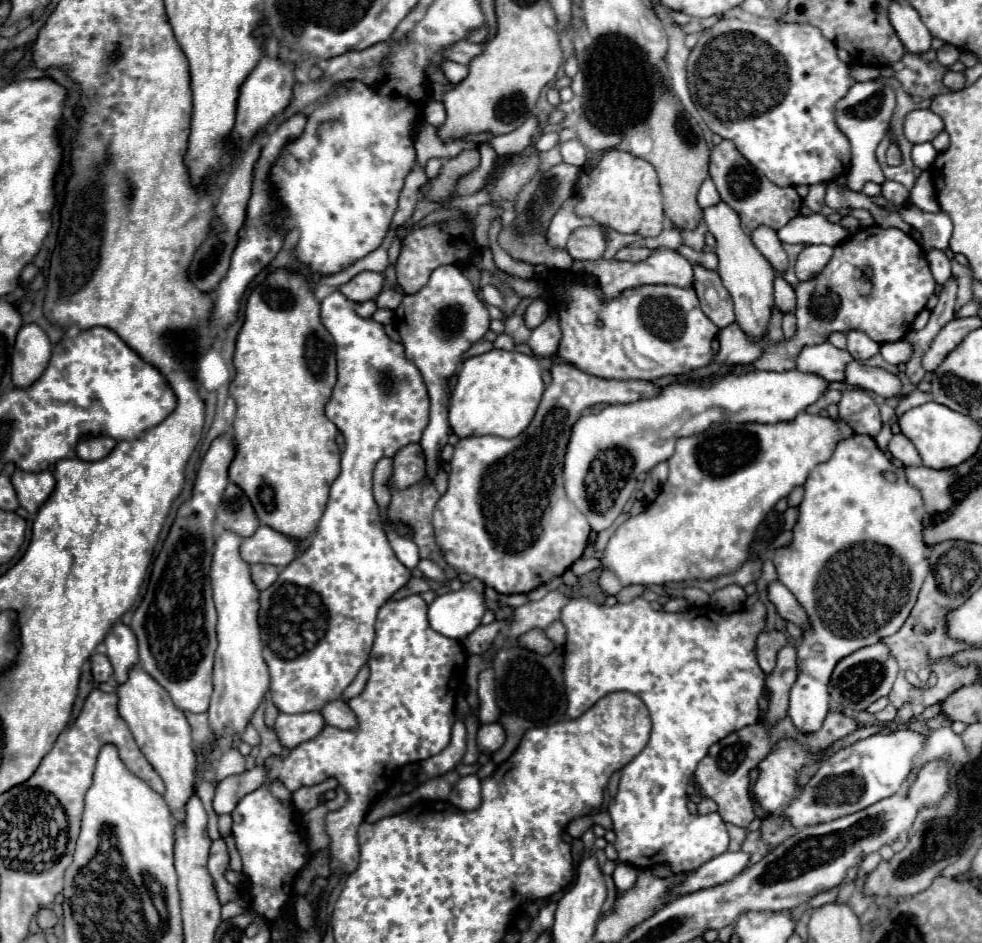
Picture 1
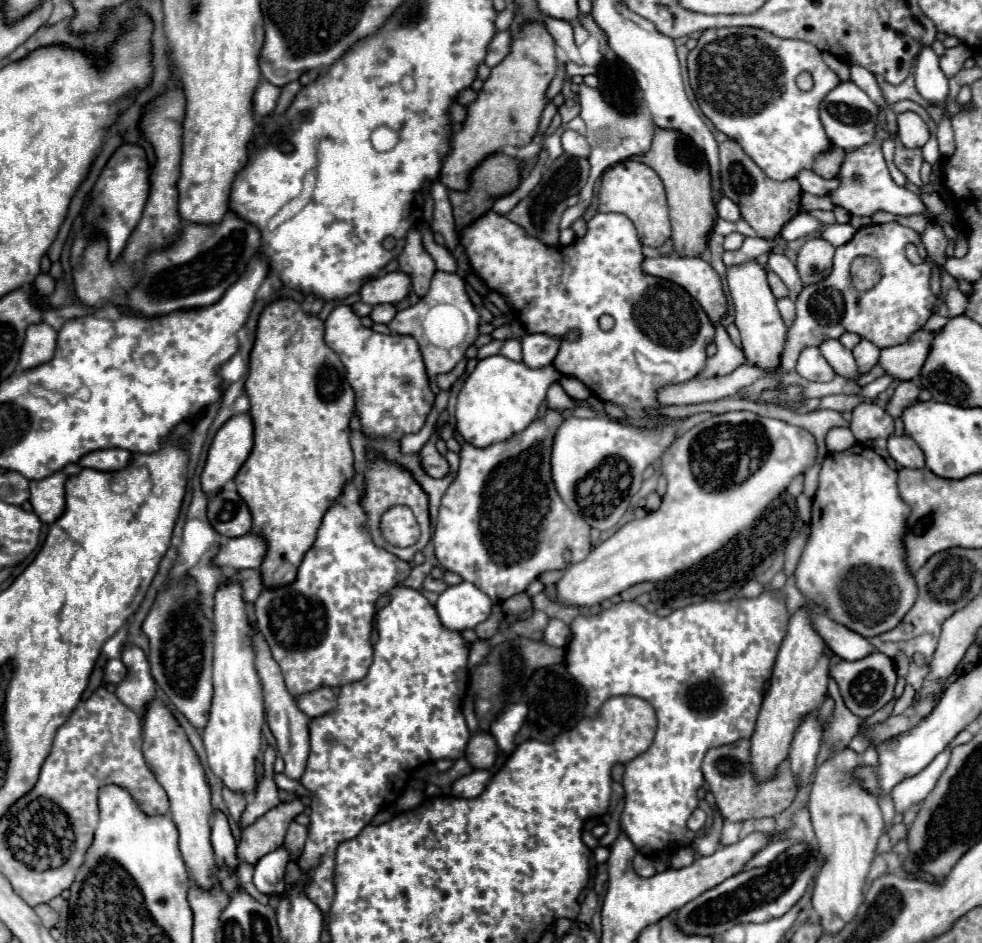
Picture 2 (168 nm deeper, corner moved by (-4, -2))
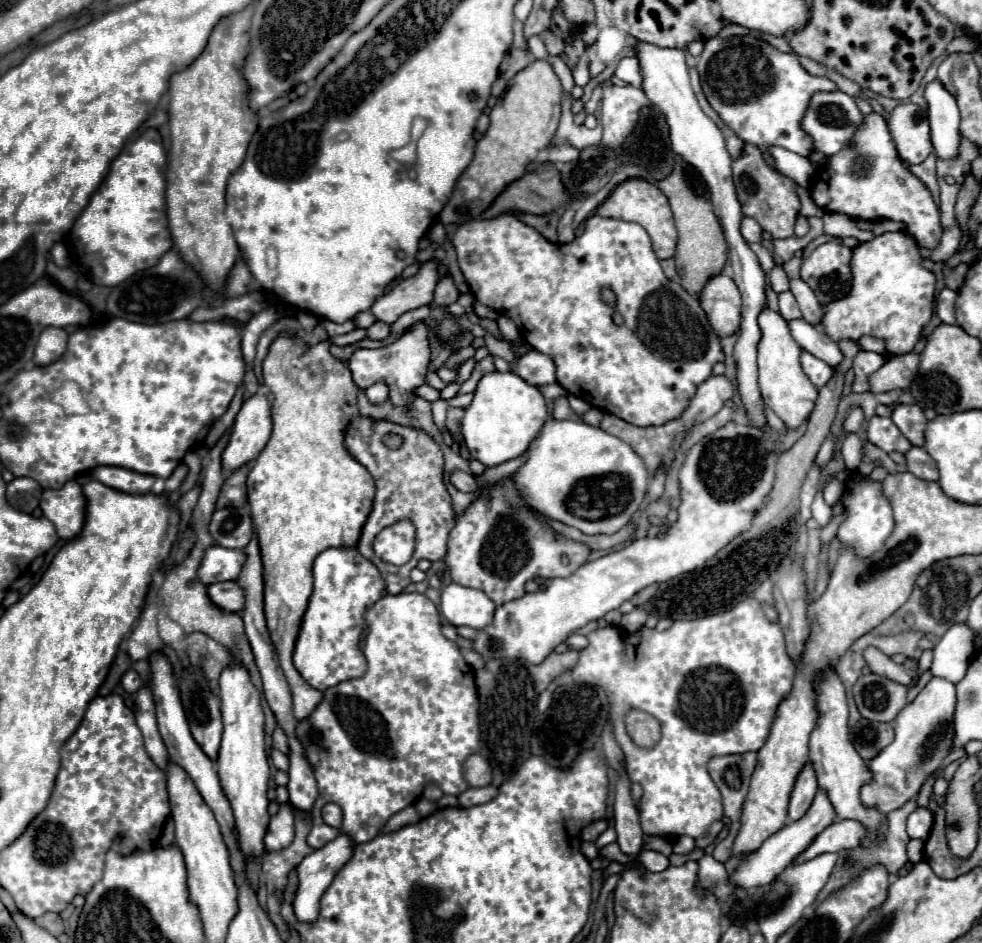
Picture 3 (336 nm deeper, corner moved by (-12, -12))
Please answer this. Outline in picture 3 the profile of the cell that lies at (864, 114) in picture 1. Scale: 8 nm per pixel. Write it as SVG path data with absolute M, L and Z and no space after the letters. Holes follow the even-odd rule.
M832 90L832 92L816 92L810 98L808 110L802 118L802 130L812 138L814 150L824 154L824 156L832 156L836 152L840 152L840 148L844 148L844 144L852 142L854 130L860 126L862 122L862 112L858 110L858 106L854 104L854 98L840 92L840 90Z

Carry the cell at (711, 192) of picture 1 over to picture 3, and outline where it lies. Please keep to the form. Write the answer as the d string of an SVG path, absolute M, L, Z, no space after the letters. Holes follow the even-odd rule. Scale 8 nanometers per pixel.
M744 218L742 220L742 236L746 238L746 242L762 242L762 228L758 226L756 220Z

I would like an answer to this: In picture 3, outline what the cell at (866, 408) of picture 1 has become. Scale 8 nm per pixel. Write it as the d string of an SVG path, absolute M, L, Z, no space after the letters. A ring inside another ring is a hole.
M886 416L870 418L866 434L868 434L868 440L872 444L876 444L878 448L882 448L884 452L902 452L902 454L906 454L912 448L912 444L898 430L898 426L892 422L892 418L886 418Z

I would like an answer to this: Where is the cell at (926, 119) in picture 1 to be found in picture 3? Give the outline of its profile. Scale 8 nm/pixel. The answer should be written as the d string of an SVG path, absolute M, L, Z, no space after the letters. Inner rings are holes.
M898 104L890 112L888 130L900 158L908 164L920 164L934 152L926 110L922 110L918 104Z

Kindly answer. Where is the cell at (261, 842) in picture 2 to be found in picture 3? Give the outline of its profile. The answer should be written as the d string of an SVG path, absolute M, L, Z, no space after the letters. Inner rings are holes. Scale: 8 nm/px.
M280 804L280 810L272 816L268 832L266 832L266 852L270 850L282 850L294 840L294 822L292 822L292 806Z

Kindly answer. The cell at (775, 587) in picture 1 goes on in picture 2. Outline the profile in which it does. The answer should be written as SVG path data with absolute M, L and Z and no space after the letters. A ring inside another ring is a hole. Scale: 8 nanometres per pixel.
M812 612L810 618L812 628L836 656L844 660L860 660L872 652L872 644L866 638L860 638L860 634L852 634L844 626L836 626L836 622L832 622L826 614Z

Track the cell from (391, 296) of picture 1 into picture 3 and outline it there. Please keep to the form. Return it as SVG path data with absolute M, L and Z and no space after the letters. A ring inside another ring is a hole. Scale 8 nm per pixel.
M374 322L366 330L366 338L370 338L370 340L384 340L384 338L388 338L388 334L390 334L390 326L384 322Z

